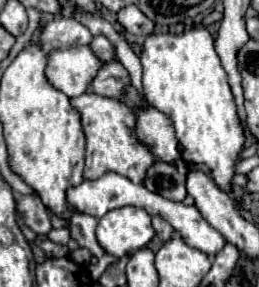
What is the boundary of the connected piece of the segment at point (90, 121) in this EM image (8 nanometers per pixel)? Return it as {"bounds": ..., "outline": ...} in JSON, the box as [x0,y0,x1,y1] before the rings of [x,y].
{"bounds":[70,91,154,183],"outline":[[[92,91],[70,99],[70,103],[80,113],[82,129],[86,135],[84,179],[98,179],[104,173],[114,171],[132,183],[142,183],[146,169],[154,163],[154,157],[150,151],[146,151],[146,147],[134,147],[134,119],[130,119],[130,111],[126,111],[126,107],[122,107],[122,103],[116,99],[108,99]]]}

